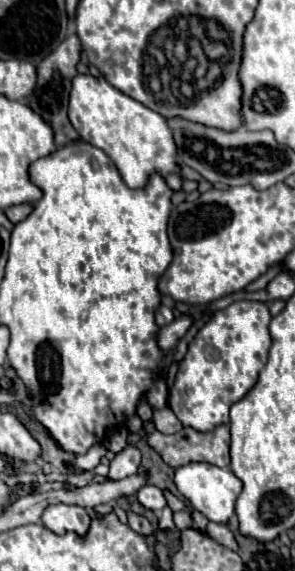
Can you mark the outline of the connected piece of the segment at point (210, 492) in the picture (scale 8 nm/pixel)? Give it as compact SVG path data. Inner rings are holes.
M190 463L178 467L174 473L174 483L194 509L216 523L226 523L234 515L234 503L242 491L242 481L228 467L222 469L210 463Z

